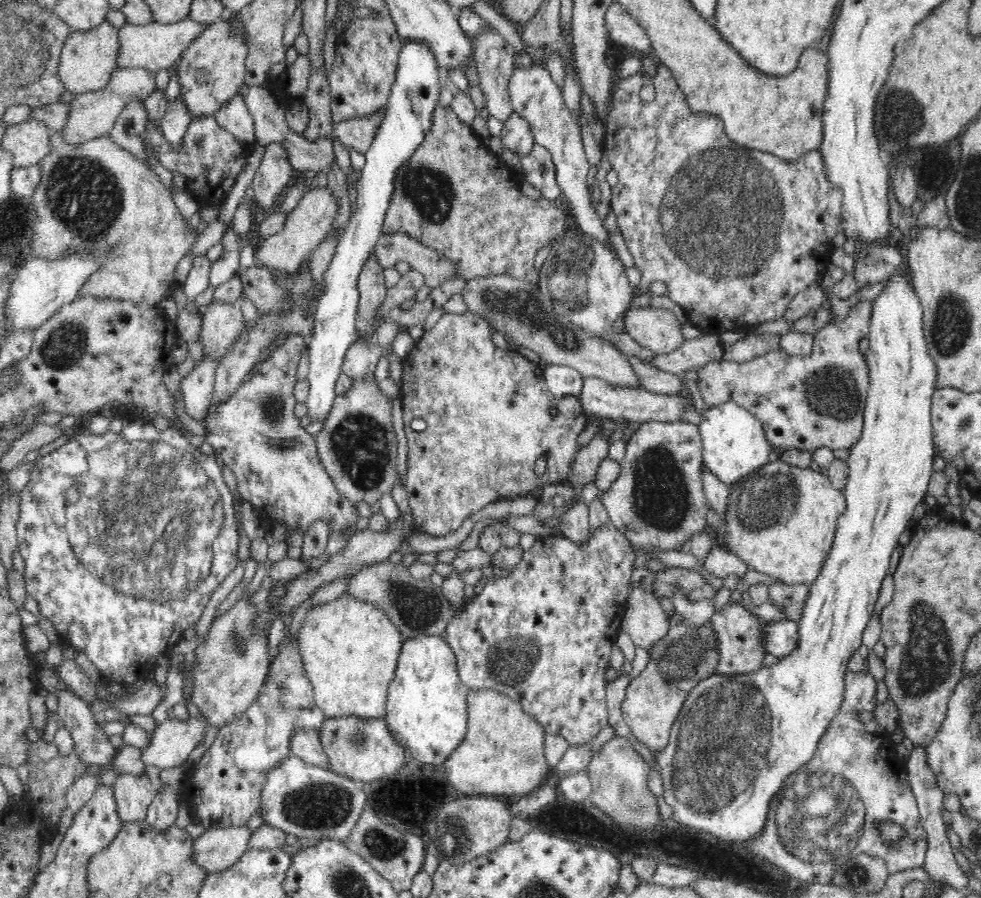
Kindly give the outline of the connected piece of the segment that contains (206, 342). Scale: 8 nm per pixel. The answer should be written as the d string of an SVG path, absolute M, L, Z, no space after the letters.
M218 301L202 311L201 343L205 356L215 356L218 362L237 338L243 323L243 312L238 303Z

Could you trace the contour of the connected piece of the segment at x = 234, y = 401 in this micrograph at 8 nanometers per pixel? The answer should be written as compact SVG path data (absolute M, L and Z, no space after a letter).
M298 334L284 339L284 344L278 346L268 358L259 360L253 365L245 380L233 393L225 399L209 402L202 420L207 427L205 448L218 453L224 465L234 473L240 498L252 504L257 518L262 518L266 522L284 520L288 532L294 532L294 528L300 524L301 534L305 534L314 521L322 520L328 523L332 532L338 532L356 522L356 508L352 506L352 501L348 501L348 498L340 494L334 486L332 477L328 475L323 462L320 461L316 438L304 429L303 422L296 420L294 412L297 404L294 399L294 388L298 384L295 377L296 369L300 362L300 351L305 348L305 339Z

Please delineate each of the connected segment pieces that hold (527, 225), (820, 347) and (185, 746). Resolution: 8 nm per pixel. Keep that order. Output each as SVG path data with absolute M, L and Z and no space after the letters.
M439 103L433 109L424 140L393 174L392 188L382 225L384 236L404 233L409 238L416 238L421 247L430 247L455 262L457 278L465 282L476 277L510 275L538 284L539 270L536 270L534 258L540 248L563 232L568 214L546 198L528 199L518 192L518 185L514 186L510 178L510 170L490 156L471 125L461 121L451 107L443 109Z
M860 301L856 303L849 312L848 317L843 321L832 321L828 323L824 328L821 328L818 332L813 334L813 346L812 352L805 356L792 356L791 353L786 352L782 347L776 348L776 350L768 352L766 355L755 356L754 359L748 361L733 361L733 360L719 360L712 363L703 364L702 367L696 369L699 379L699 390L705 395L704 402L710 407L718 407L722 403L736 403L736 406L744 408L749 414L752 414L764 428L765 439L769 441L772 447L789 449L799 449L802 451L808 451L814 453L819 448L828 448L831 451L850 449L853 444L856 444L863 434L863 414L865 411L865 404L867 403L867 390L869 387L869 370L867 367L866 357L863 357L860 353L860 340L869 334L872 305L870 301Z
M202 713L200 717L189 717L187 721L170 715L155 728L150 744L141 749L140 760L145 766L158 766L160 769L189 766L187 758L205 737L206 724L207 719Z

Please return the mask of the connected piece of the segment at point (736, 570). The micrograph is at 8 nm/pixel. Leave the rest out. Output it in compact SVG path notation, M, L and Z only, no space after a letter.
M714 540L711 551L704 560L704 568L718 578L726 578L726 576L736 576L742 578L748 572L748 566L744 561L740 560L738 555L724 548L721 540Z

